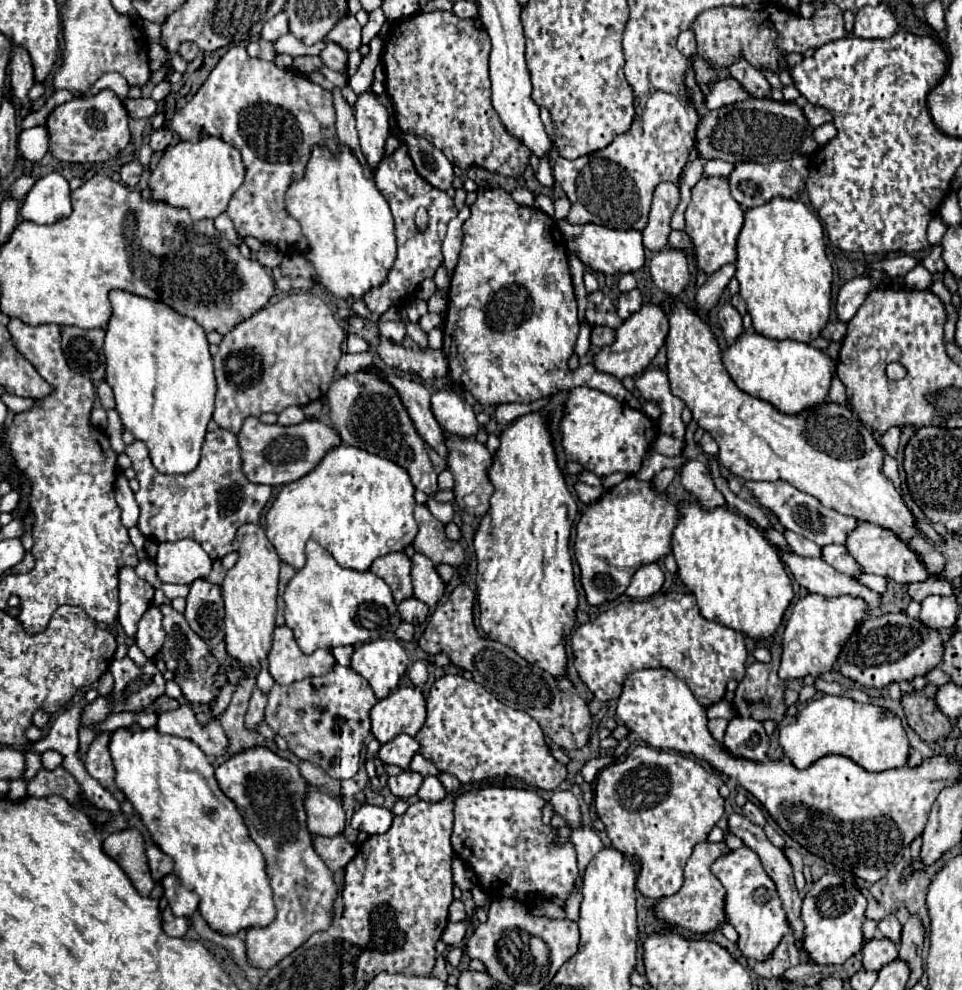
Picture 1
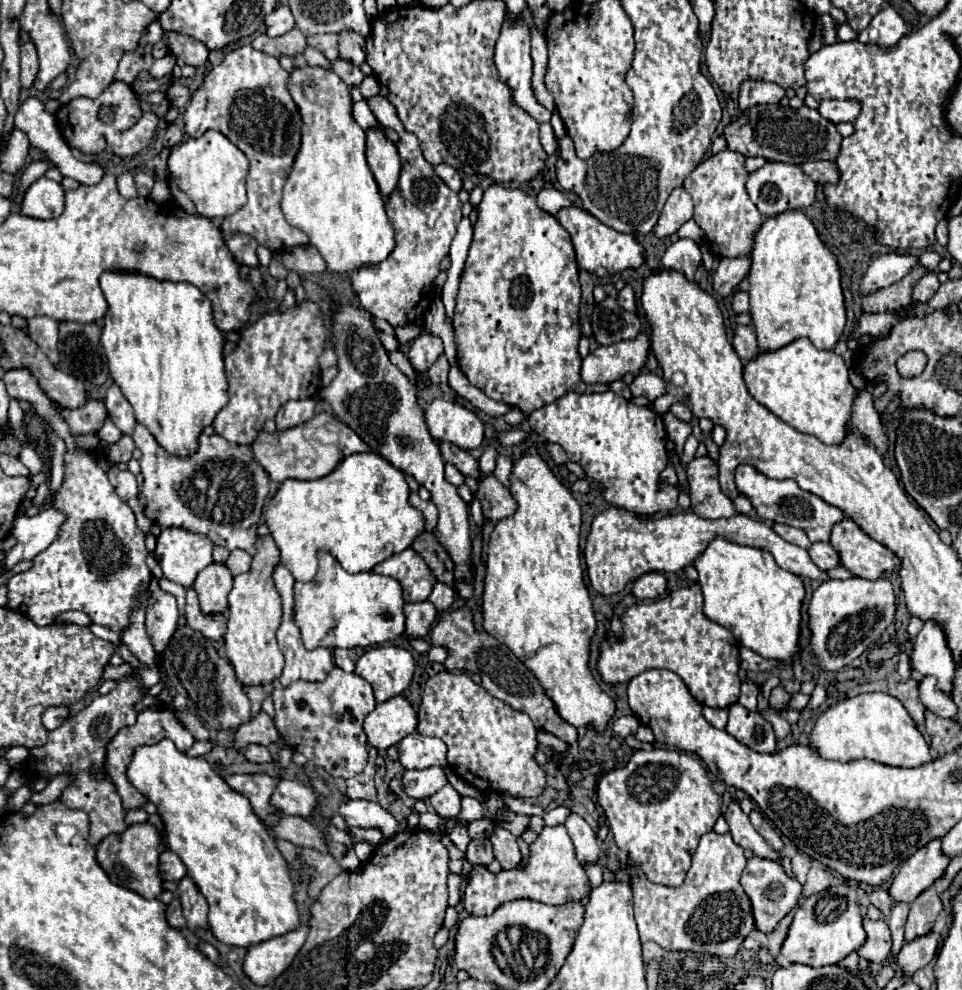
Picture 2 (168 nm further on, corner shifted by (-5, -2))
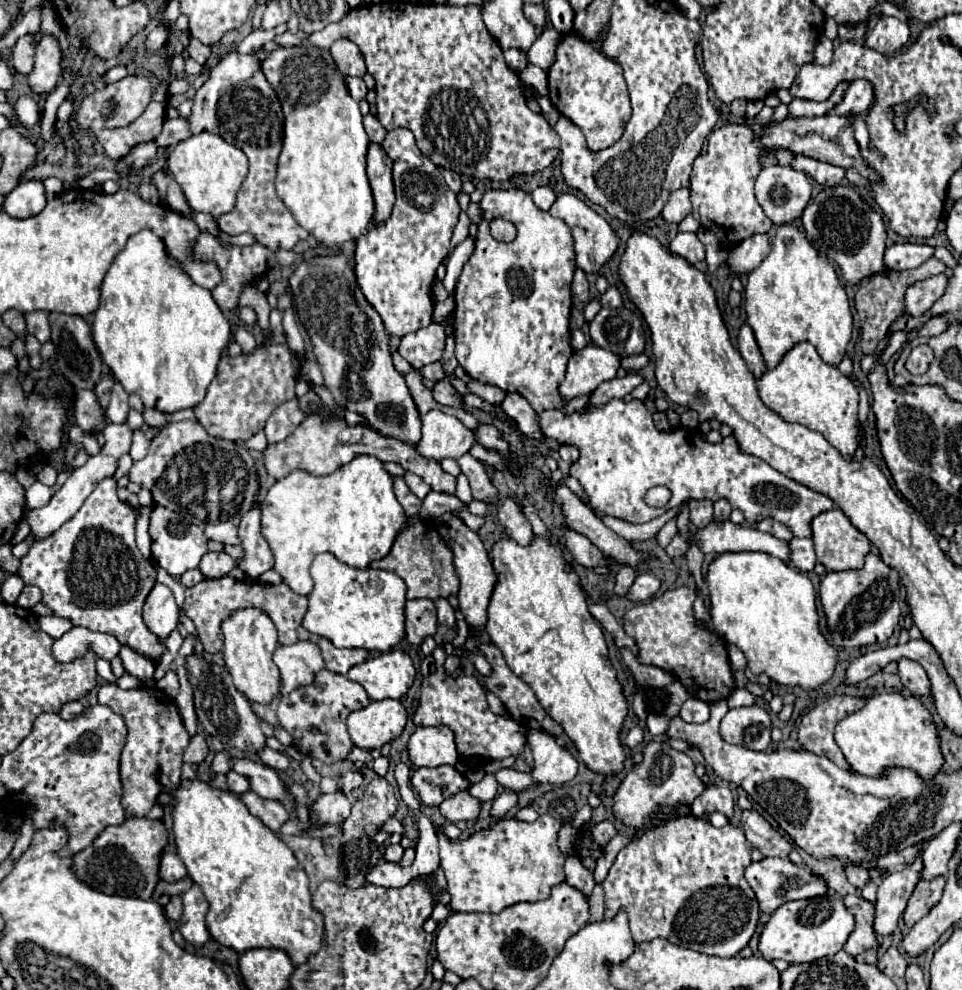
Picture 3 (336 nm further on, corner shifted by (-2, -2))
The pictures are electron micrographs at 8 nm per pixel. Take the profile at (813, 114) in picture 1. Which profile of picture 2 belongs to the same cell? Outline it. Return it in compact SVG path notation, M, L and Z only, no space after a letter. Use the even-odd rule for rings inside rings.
M832 99L832 101L822 101L818 111L820 111L820 115L824 119L828 119L834 125L842 123L842 121L850 121L852 123L860 113L860 103L858 101L850 101L850 99L846 99L846 101Z

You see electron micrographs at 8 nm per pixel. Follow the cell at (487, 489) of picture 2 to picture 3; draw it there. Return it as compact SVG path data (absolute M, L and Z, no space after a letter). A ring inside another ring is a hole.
M505 499L499 503L499 523L505 529L505 535L515 543L527 547L533 541L533 529L513 499Z

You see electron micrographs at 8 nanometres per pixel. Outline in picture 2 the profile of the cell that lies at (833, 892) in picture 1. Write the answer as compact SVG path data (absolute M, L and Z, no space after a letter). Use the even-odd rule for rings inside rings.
M832 885L820 893L802 899L794 921L790 925L788 937L782 943L782 955L792 963L802 963L810 967L836 965L852 951L864 945L866 931L862 927L862 913L858 909L858 895L854 885Z

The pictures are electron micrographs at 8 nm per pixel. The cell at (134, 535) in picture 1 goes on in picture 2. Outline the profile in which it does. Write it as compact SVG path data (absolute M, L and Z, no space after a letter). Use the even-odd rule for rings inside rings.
M158 579L150 581L150 603L146 607L146 629L154 651L160 655L178 625L176 599L158 587Z

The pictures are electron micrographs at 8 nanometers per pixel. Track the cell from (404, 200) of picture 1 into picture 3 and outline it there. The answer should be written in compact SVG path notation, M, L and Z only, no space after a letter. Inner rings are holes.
M391 129L381 149L393 159L397 203L389 221L369 229L367 235L357 241L355 275L367 301L381 315L385 333L405 337L411 331L427 327L433 319L431 287L435 271L451 249L449 241L461 209L457 195L445 187L443 175L431 159L421 155L409 129Z

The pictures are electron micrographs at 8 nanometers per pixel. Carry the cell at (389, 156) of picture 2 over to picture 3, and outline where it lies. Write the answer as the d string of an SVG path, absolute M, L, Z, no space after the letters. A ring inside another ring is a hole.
M371 143L369 153L367 153L367 177L373 189L373 197L375 197L375 215L373 215L375 227L379 227L381 223L385 223L385 219L389 219L393 203L395 203L391 165L393 161L385 155L381 145Z

